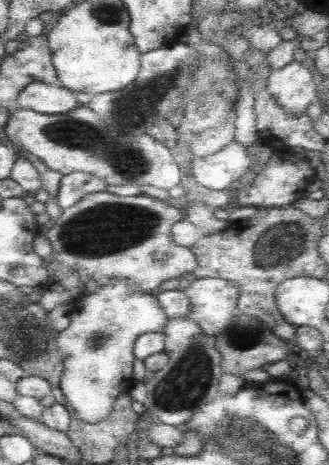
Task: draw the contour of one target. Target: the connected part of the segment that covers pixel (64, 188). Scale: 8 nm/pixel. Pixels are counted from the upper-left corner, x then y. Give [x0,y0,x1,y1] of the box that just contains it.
[58,171,106,210]

